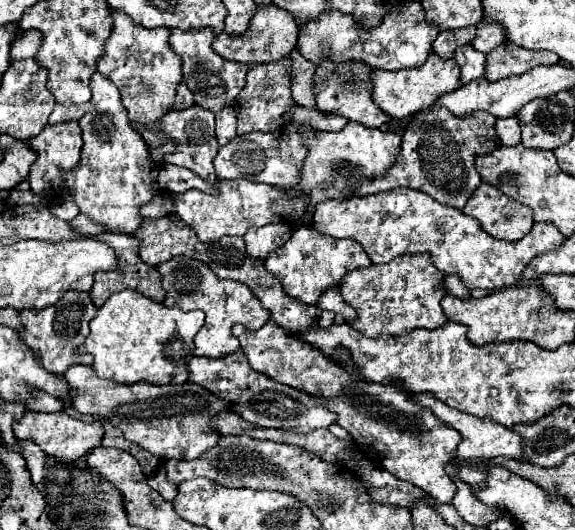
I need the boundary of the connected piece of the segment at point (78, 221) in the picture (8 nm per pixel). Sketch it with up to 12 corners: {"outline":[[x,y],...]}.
{"outline":[[81,213],[71,221],[83,235],[99,235],[103,223],[93,223]]}

